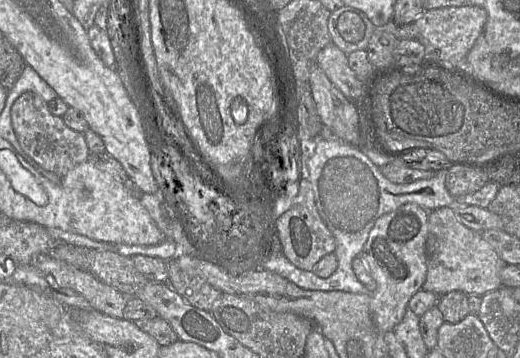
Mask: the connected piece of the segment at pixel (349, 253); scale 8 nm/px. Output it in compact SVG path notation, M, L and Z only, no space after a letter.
M321 135L315 139L315 152L307 162L308 179L312 185L318 213L335 239L333 253L338 262L337 269L331 276L320 278L312 271L297 268L280 252L269 253L254 270L272 271L305 290L372 294L357 279L352 261L361 253L375 222L384 214L406 203L415 203L427 211L453 205L456 198L452 197L446 188L447 170L438 171L429 179L397 184L388 180L359 147L330 135Z

